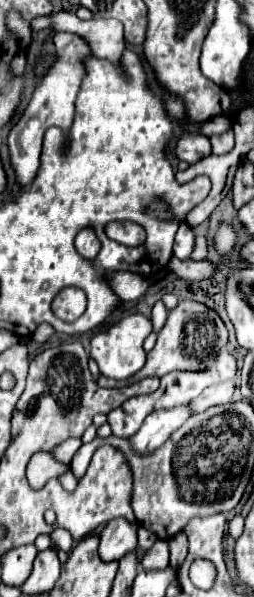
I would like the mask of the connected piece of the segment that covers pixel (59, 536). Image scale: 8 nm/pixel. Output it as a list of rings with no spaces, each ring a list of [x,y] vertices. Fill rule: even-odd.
[[[55,528],[55,530],[51,532],[51,542],[53,542],[57,548],[65,550],[65,552],[69,552],[69,550],[73,548],[73,538],[71,538],[71,534],[69,534],[67,530],[63,530],[63,528]]]

